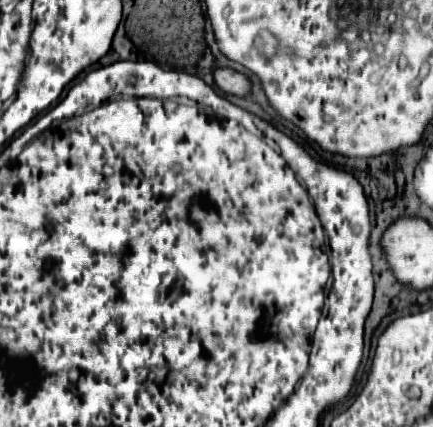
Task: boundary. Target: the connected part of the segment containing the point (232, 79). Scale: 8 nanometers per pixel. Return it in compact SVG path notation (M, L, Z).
M215 69L215 83L231 95L237 97L247 97L251 91L251 81L247 75L237 73L233 69Z

